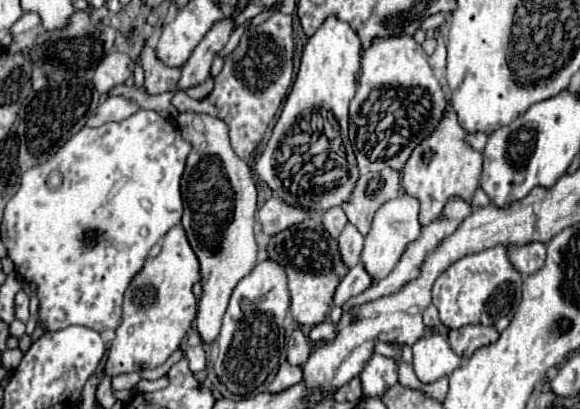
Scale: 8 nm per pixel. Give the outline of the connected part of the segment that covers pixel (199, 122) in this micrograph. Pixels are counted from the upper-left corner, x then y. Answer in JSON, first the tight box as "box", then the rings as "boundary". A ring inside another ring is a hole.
{"box":[176,113,256,343],"boundary":[[[180,113],[176,121],[182,137],[194,145],[182,175],[182,227],[186,229],[188,241],[200,259],[200,283],[204,293],[198,303],[198,333],[204,343],[212,343],[220,333],[222,315],[228,307],[232,289],[256,265],[256,185],[250,177],[252,171],[248,165],[236,157],[230,145],[228,127],[222,119],[198,113]]]}

